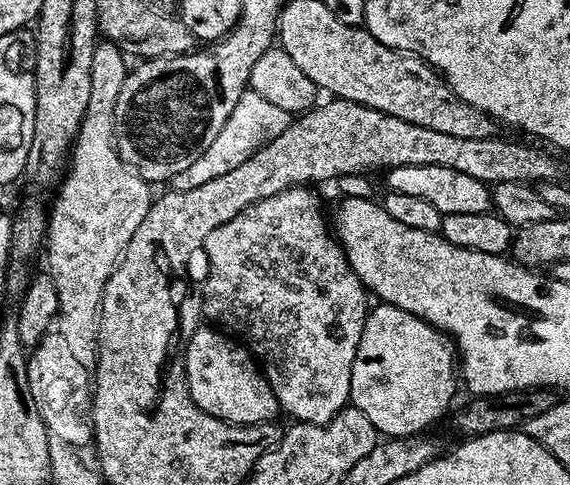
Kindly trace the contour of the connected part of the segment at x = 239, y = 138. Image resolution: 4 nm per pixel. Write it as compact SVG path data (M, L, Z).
M247 88L243 96L239 96L239 104L235 104L231 116L227 116L227 124L219 128L219 136L215 136L215 140L207 144L207 148L199 156L199 160L195 160L195 164L183 168L183 172L172 178L172 189L199 188L199 184L207 184L207 180L215 180L215 176L223 176L226 172L231 172L231 168L239 168L239 164L243 164L243 160L252 156L260 146L275 140L279 132L289 127L290 121L291 115L283 112L283 108L270 104L269 101L263 100L263 96L259 96L259 92Z

